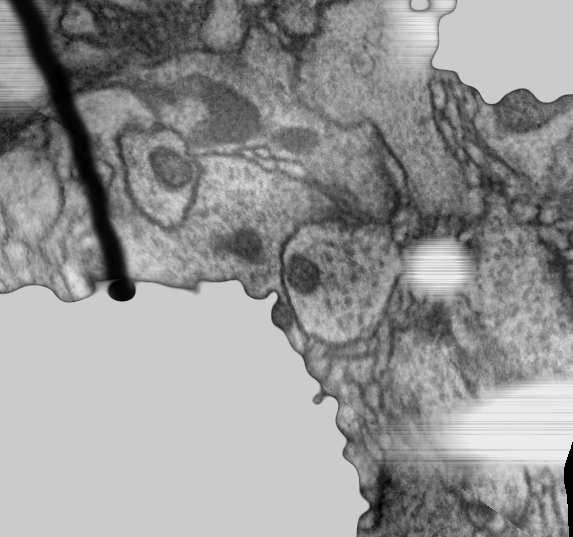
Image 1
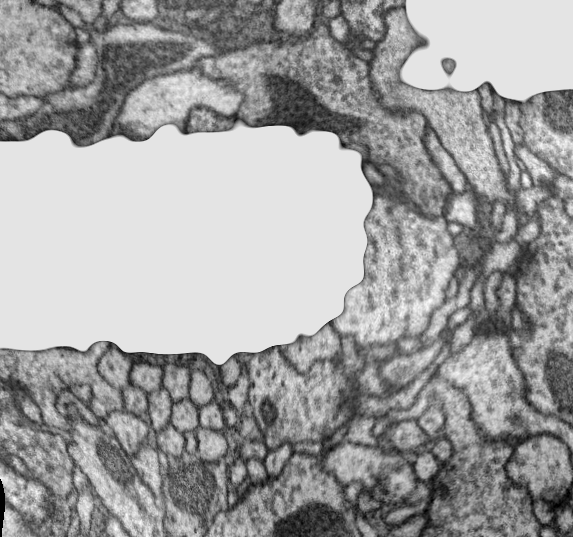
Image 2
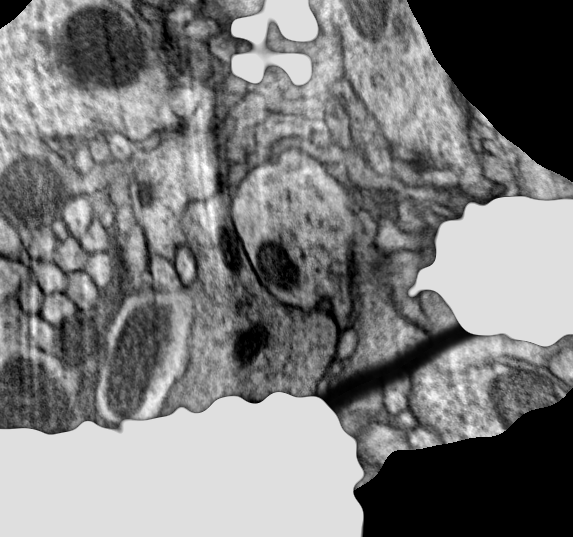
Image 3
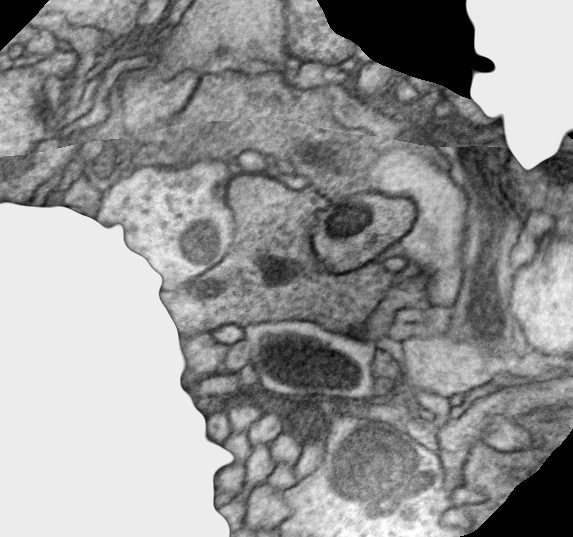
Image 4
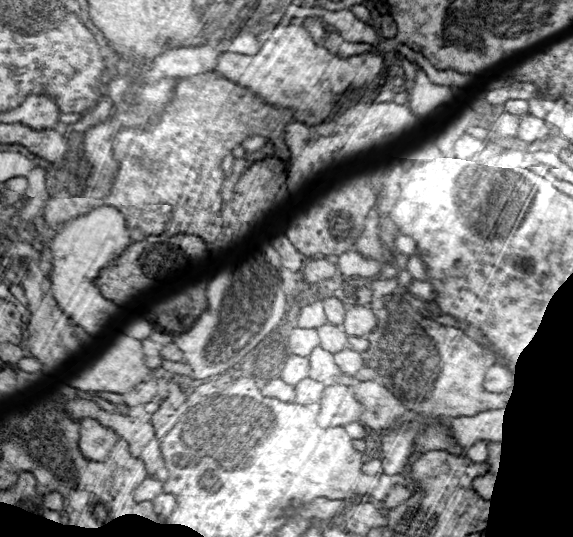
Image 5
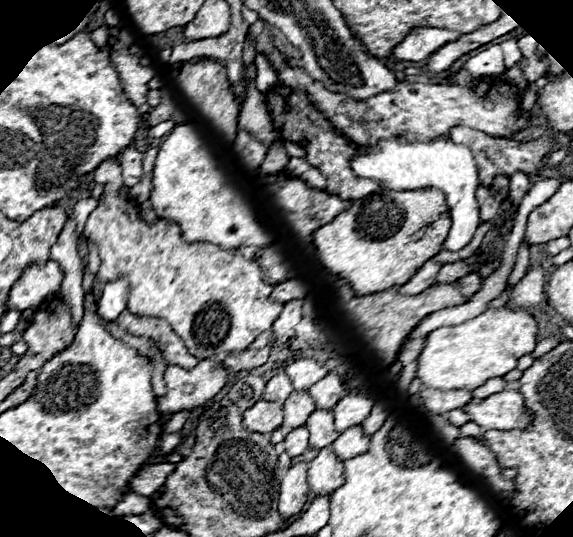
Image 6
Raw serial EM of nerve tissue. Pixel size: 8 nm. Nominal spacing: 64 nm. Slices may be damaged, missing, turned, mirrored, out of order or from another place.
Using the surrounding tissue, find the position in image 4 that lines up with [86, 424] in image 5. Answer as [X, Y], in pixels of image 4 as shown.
[497, 416]

